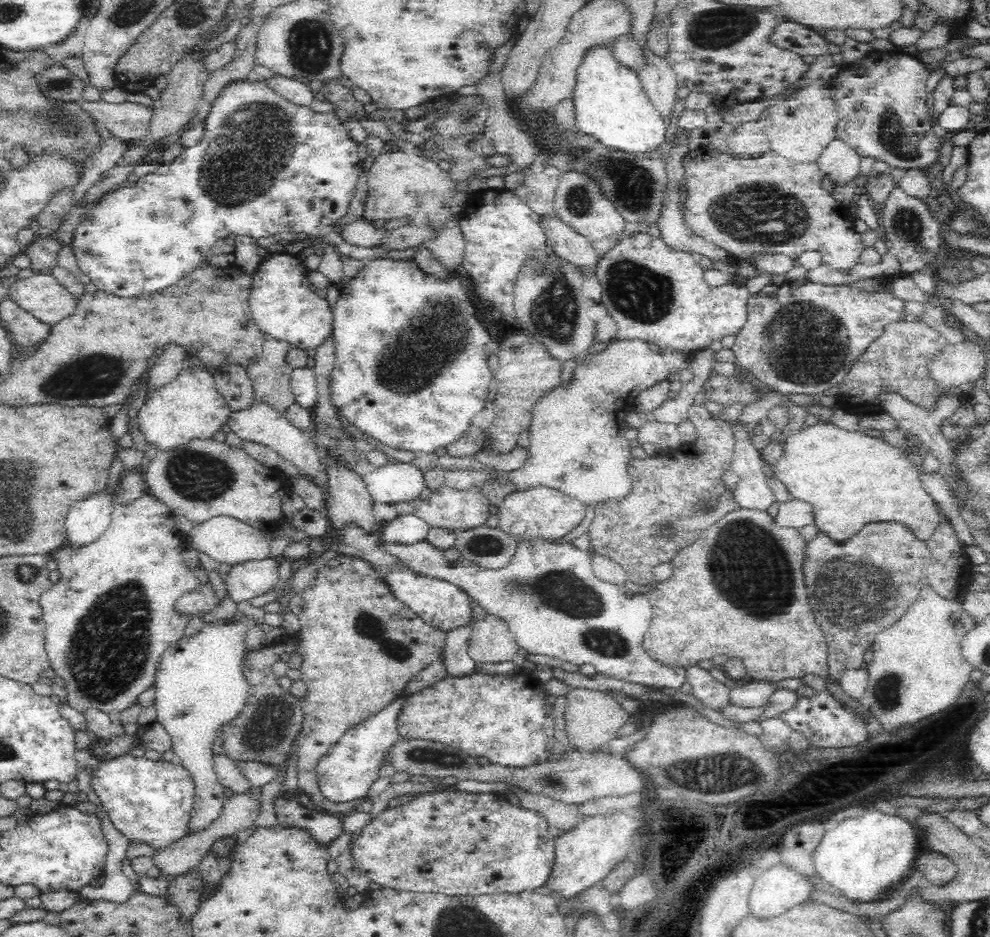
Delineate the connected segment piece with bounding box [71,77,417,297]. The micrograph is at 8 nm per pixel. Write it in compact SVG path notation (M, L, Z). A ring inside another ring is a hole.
M251 77L232 82L230 86L220 92L220 96L212 102L212 108L205 119L205 124L204 138L198 144L184 148L178 157L170 161L170 164L160 164L154 172L140 177L135 187L124 184L104 195L91 209L84 212L82 221L76 228L74 240L71 242L72 250L79 270L89 277L90 282L96 285L98 290L120 297L137 297L144 293L156 292L166 288L185 277L196 267L201 266L211 256L210 249L214 246L214 243L227 237L231 232L235 235L248 235L254 238L272 236L283 231L296 234L303 232L307 238L322 238L324 242L334 246L340 254L361 262L364 259L372 260L372 258L392 258L392 260L412 258L412 260L415 260L414 252L416 252L417 246L406 250L393 250L386 244L379 248L362 248L350 246L341 239L340 228L336 226L336 221L346 214L348 206L350 206L350 200L356 194L356 184L358 184L360 172L362 172L362 160L358 157L358 143L348 136L344 125L334 113L316 112L311 110L308 105L294 104L272 90L264 80Z

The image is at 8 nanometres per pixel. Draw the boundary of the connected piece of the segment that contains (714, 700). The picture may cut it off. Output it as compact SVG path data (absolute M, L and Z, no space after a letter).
M697 665L688 666L686 667L686 678L687 682L692 685L693 695L708 708L719 712L724 705L730 705L730 688L710 676L708 670Z

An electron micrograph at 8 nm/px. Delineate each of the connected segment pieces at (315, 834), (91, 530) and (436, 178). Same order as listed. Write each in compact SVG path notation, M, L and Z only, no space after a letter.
M281 795L273 804L278 824L306 831L323 847L328 847L343 831L341 816L316 811Z
M108 490L70 507L64 520L66 539L63 546L82 548L96 541L110 524L114 494Z
M381 152L369 163L367 185L368 194L363 208L366 221L412 216L414 224L420 226L432 222L438 231L446 219L451 219L464 210L470 194L467 190L456 190L456 182L451 180L449 173L442 170L434 159L418 156L416 152Z

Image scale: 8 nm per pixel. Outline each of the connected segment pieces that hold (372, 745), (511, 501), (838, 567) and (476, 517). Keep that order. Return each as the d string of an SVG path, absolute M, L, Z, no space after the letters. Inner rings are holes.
M398 696L385 704L384 708L376 714L351 726L332 746L331 750L318 760L318 766L316 766L318 785L326 799L346 808L352 800L367 796L372 783L381 778L378 775L378 769L383 764L382 757L401 738L397 734L396 719L397 712L404 701L404 696Z
M548 486L516 490L504 497L497 506L498 527L518 542L536 538L559 540L583 522L585 507L582 501Z
M950 523L940 524L927 541L918 540L906 526L892 524L868 524L864 530L857 532L844 542L834 542L825 533L818 532L817 536L806 542L806 560L802 570L804 573L810 608L817 625L825 634L828 649L828 669L830 677L839 679L846 670L860 669L866 665L864 653L874 642L874 634L882 632L888 624L894 624L902 612L906 612L908 604L912 604L912 596L920 596L923 584L930 584L940 596L956 600L966 591L971 577L969 558L961 551L964 542L956 535L956 530Z
M448 486L436 488L430 498L414 498L414 500L396 501L389 504L398 515L412 514L422 518L430 527L442 528L452 532L466 531L485 526L490 517L488 508L490 500L477 486L456 490Z

